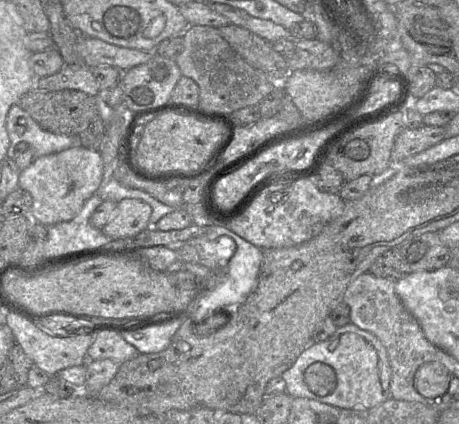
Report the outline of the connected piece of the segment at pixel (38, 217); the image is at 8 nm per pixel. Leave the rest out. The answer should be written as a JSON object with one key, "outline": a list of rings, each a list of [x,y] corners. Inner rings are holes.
{"outline":[[[73,146],[58,153],[39,156],[29,167],[20,171],[18,186],[32,196],[32,221],[49,226],[75,218],[85,202],[96,194],[102,181],[103,161],[99,151]]]}

